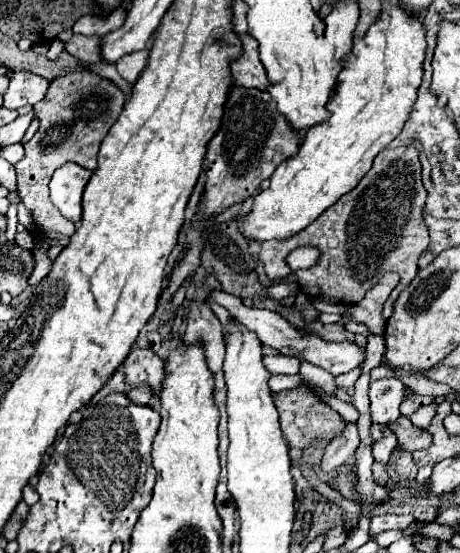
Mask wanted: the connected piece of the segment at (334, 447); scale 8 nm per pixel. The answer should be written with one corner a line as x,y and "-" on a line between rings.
346,424
344,432
342,432
340,436
336,436
336,438
328,444
328,448
326,448
326,452
324,452
322,462
320,462
322,472
324,472
324,474
330,474
330,472
334,472
334,468
346,464
346,462
354,456
358,444
360,444
360,438
358,438
356,424

